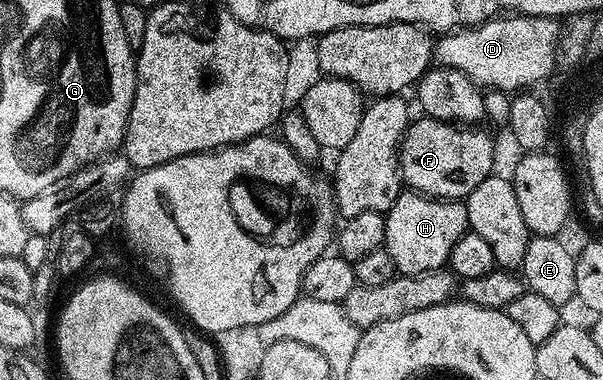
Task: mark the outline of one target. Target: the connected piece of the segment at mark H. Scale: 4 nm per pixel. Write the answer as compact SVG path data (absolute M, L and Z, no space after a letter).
M412 190L402 191L385 213L384 248L391 254L398 273L417 276L444 269L451 258L455 242L468 229L467 210L460 200L434 200Z

